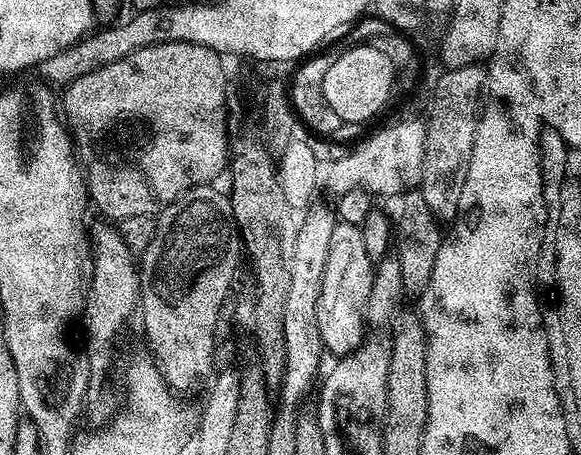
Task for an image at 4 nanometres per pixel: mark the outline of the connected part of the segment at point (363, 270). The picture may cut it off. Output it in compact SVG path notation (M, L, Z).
M336 223L333 235L329 238L329 259L325 262L325 278L321 278L321 298L317 298L317 330L321 334L321 342L332 357L349 355L363 343L369 290L373 290L373 261L365 251L361 239L361 230L357 224Z

